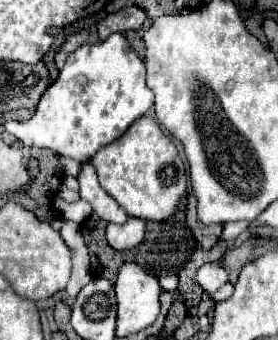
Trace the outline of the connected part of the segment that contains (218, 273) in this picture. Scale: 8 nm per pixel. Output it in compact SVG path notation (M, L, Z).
M218 261L203 265L198 270L195 281L208 293L209 296L212 296L228 281L228 275L220 264L220 261Z

